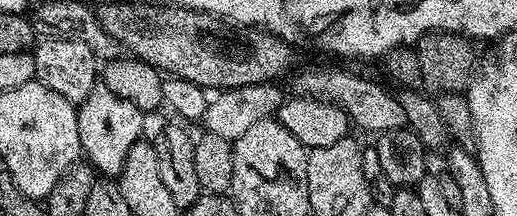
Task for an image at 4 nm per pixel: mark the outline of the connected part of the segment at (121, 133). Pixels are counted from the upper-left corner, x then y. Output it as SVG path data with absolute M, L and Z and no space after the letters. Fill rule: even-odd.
M101 84L95 85L90 95L77 107L77 111L78 127L80 128L80 144L82 145L85 161L93 166L99 175L117 176L121 174L124 168L124 160L128 156L132 144L136 144L143 137L141 122L144 111L136 108L136 104L132 104L128 100L116 96L116 92L112 92Z

